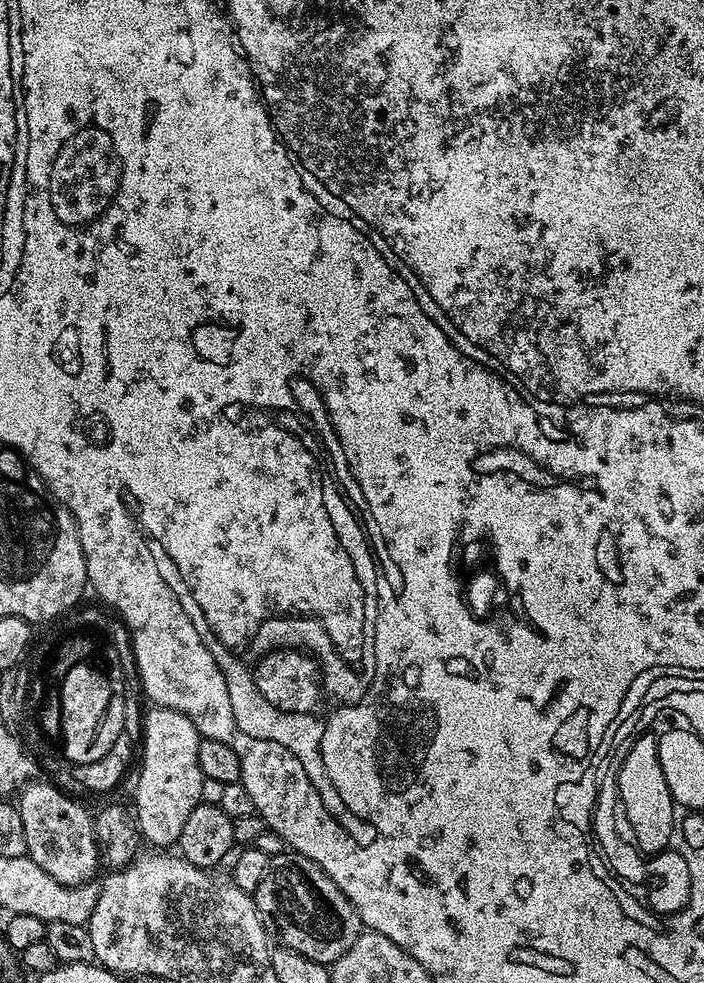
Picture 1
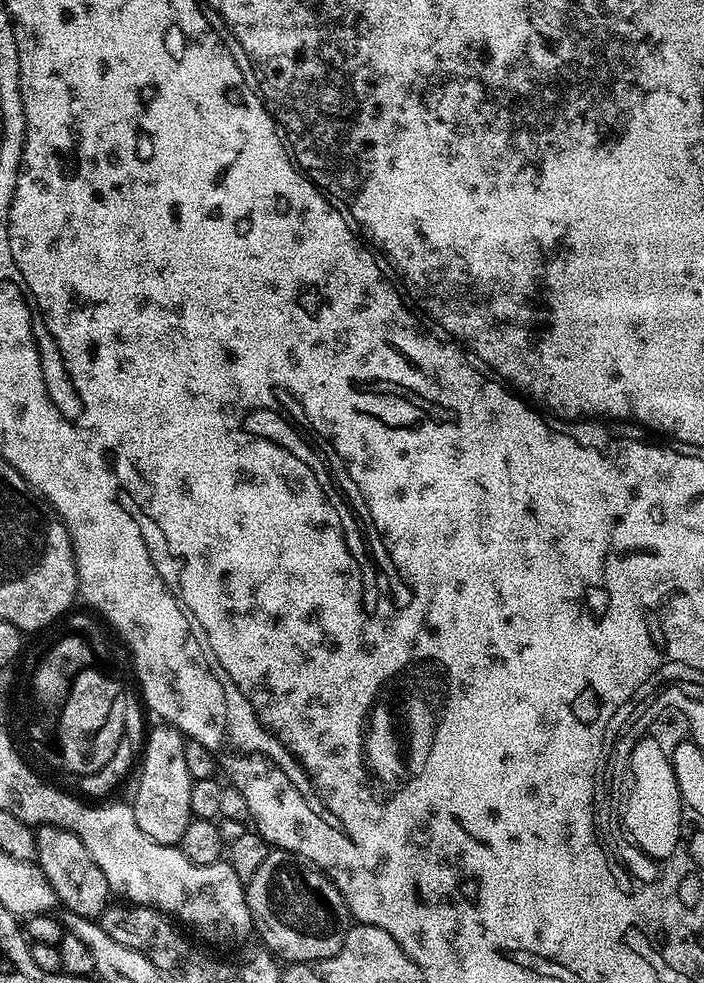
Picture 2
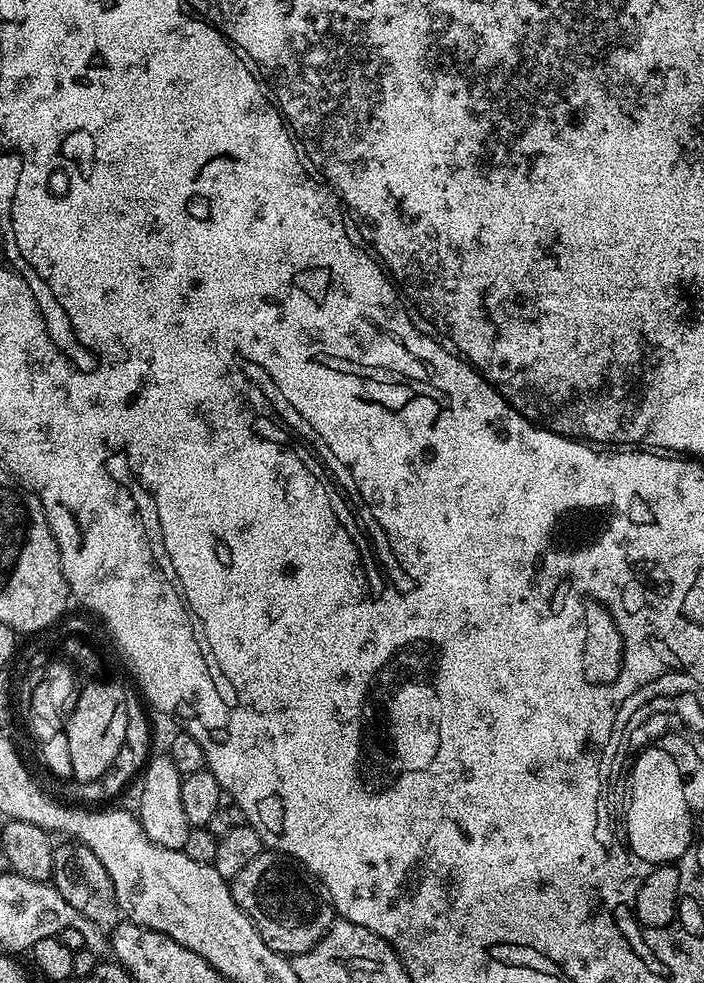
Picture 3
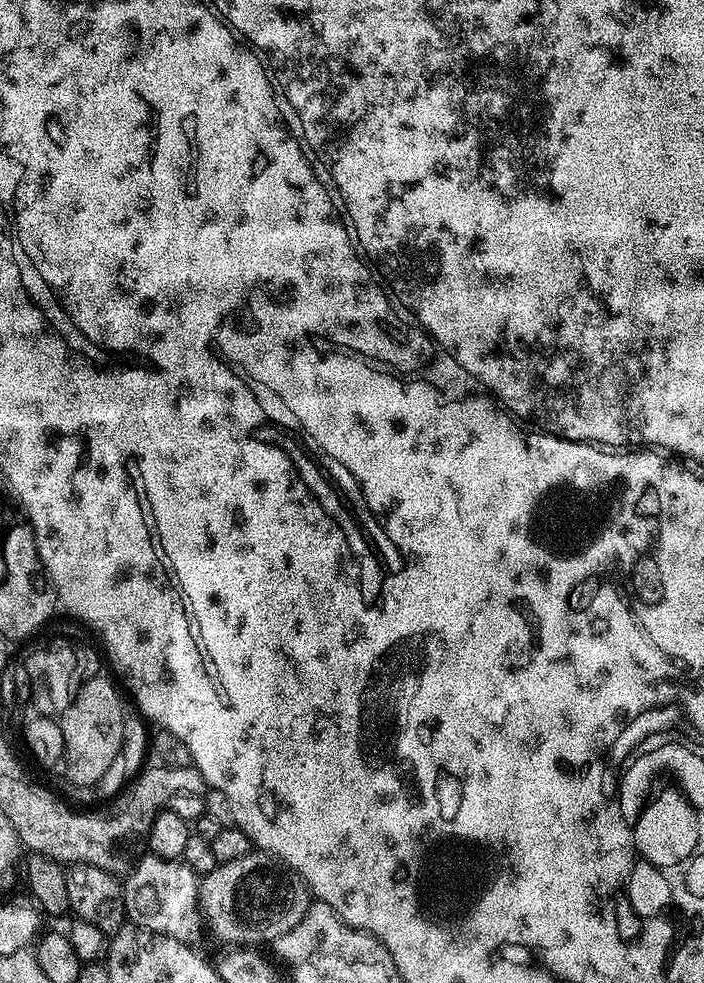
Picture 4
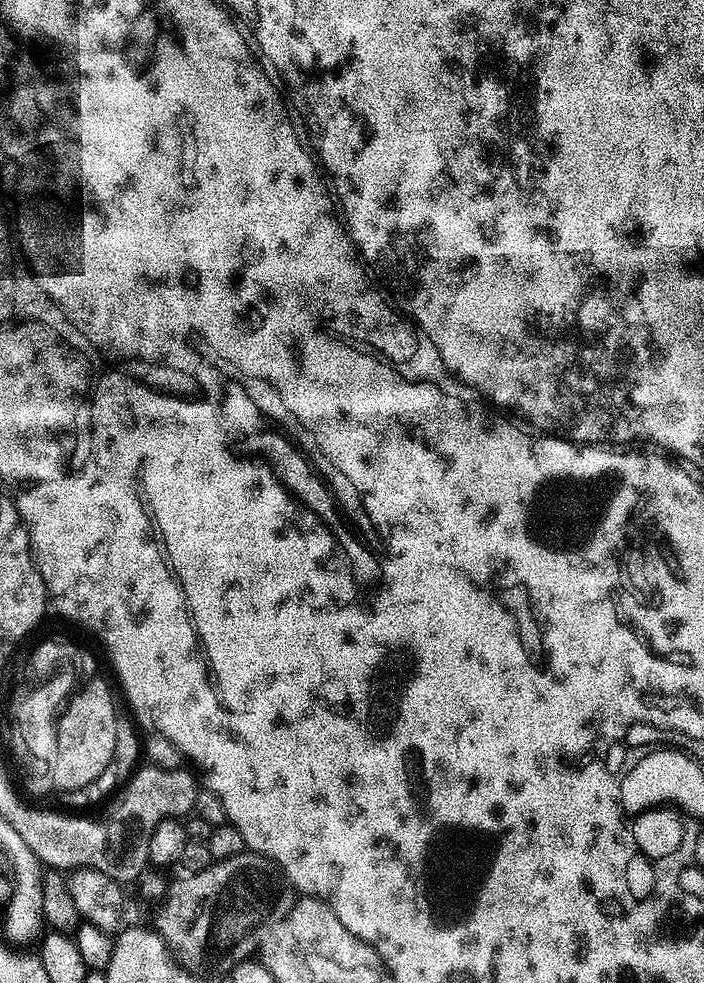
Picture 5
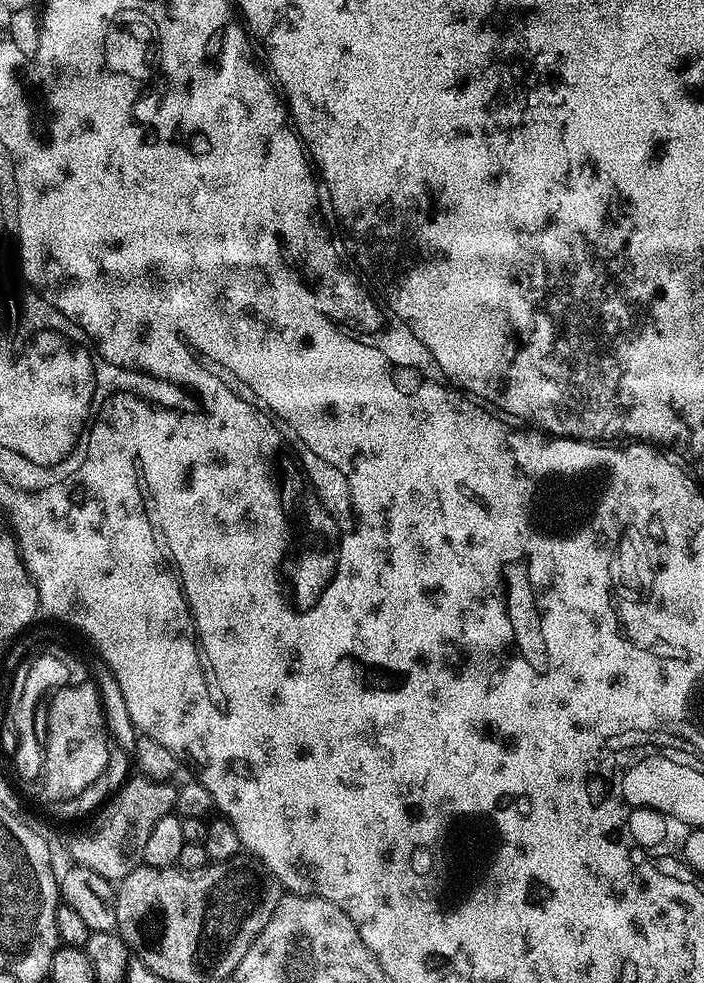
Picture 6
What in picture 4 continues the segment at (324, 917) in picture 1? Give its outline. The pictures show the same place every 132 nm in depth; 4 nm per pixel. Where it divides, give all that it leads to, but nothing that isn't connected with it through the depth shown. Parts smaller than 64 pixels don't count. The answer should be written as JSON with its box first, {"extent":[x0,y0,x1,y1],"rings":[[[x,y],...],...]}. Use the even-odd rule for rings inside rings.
{"extent":[199,850,310,946],"rings":[[[253,850],[242,854],[242,858],[234,858],[234,862],[217,864],[210,874],[199,881],[200,910],[213,932],[222,940],[229,940],[232,946],[261,946],[267,942],[275,942],[282,934],[294,930],[298,922],[306,914],[310,903],[308,885],[292,868],[287,868],[269,852]]]}

